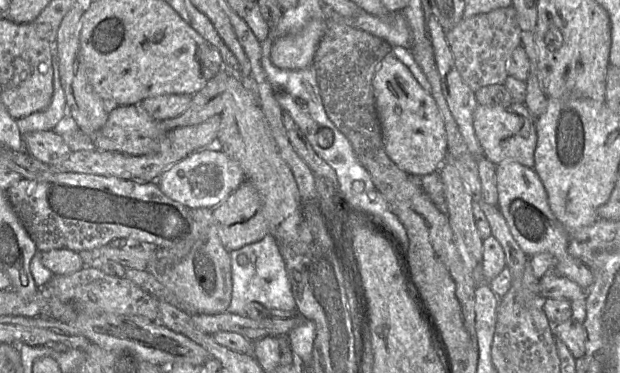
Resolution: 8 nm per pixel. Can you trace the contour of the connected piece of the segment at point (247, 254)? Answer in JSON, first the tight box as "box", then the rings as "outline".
{"box":[229,234,296,316],"outline":[[[267,234],[258,242],[230,252],[230,262],[233,289],[229,313],[246,316],[246,308],[250,303],[259,303],[269,310],[296,311],[296,302],[286,266],[279,251],[278,242],[271,234]]]}

